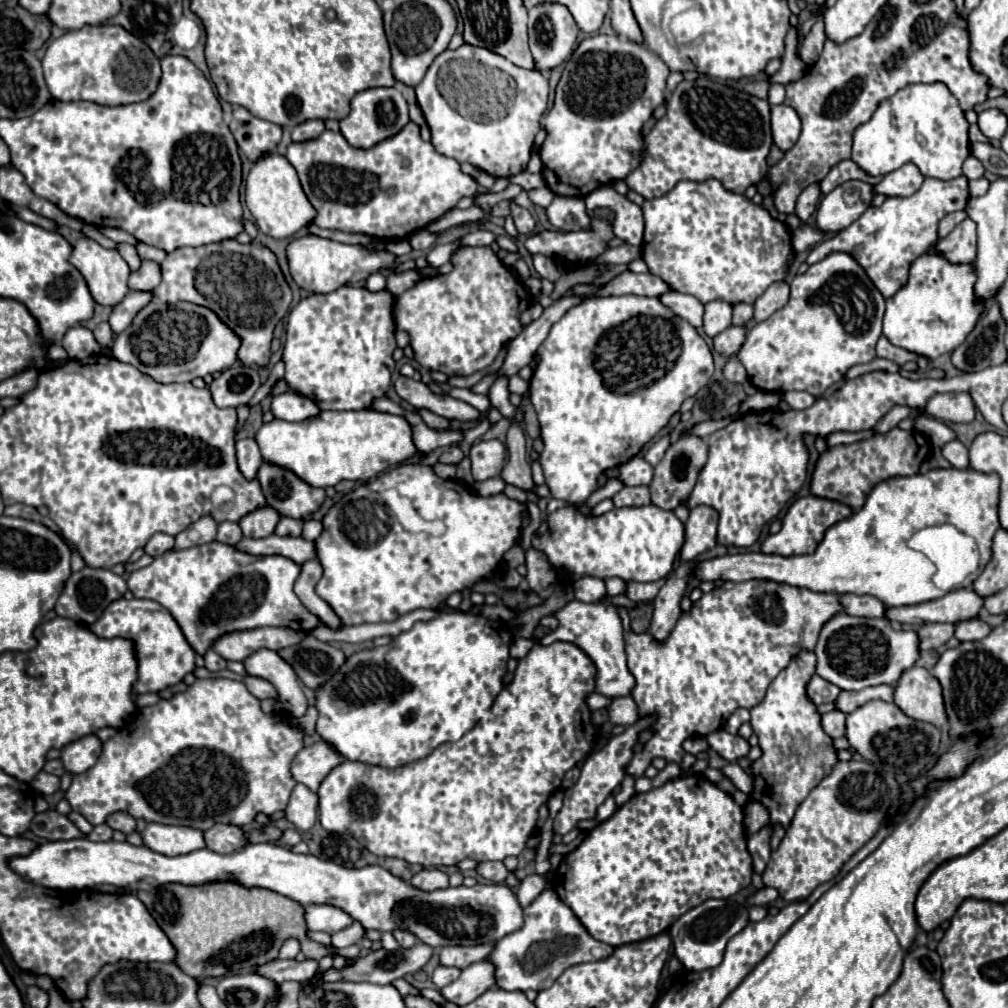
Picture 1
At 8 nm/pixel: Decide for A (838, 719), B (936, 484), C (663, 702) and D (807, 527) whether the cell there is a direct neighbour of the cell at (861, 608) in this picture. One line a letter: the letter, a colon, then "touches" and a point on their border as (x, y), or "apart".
A: apart
B: touches (869, 595)
C: touches (842, 604)
D: apart

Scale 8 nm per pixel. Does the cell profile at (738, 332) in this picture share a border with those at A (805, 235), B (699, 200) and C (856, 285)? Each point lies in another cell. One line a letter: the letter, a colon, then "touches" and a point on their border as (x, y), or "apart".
A: apart
B: apart
C: touches (743, 342)

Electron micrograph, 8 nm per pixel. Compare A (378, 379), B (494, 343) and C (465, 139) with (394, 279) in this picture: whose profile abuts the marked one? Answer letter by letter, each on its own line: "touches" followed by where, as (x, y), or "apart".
A: touches (390, 293)
B: touches (409, 288)
C: apart

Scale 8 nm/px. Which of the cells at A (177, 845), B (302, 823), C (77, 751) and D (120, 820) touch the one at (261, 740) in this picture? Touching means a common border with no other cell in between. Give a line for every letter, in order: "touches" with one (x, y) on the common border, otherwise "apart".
A: touches (176, 824)
B: touches (289, 796)
C: touches (93, 764)
D: touches (121, 811)

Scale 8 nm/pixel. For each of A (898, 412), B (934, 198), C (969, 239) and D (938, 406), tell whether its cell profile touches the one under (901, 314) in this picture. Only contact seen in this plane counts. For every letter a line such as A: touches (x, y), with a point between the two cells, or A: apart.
A: apart
B: touches (908, 272)
C: touches (951, 260)
D: apart

